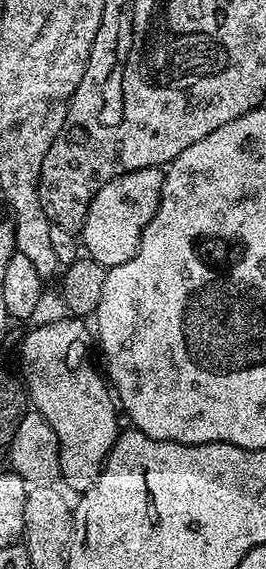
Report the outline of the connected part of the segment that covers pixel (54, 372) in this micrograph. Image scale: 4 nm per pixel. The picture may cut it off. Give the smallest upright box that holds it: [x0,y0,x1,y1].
[21,317,120,493]

